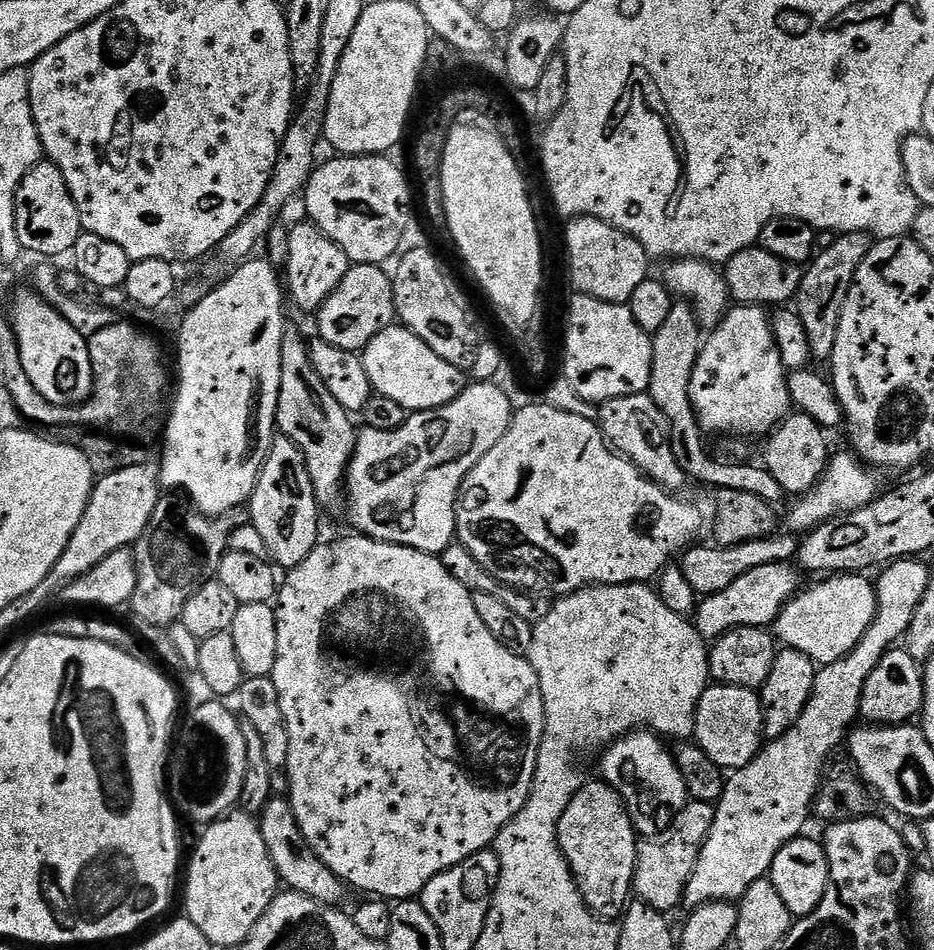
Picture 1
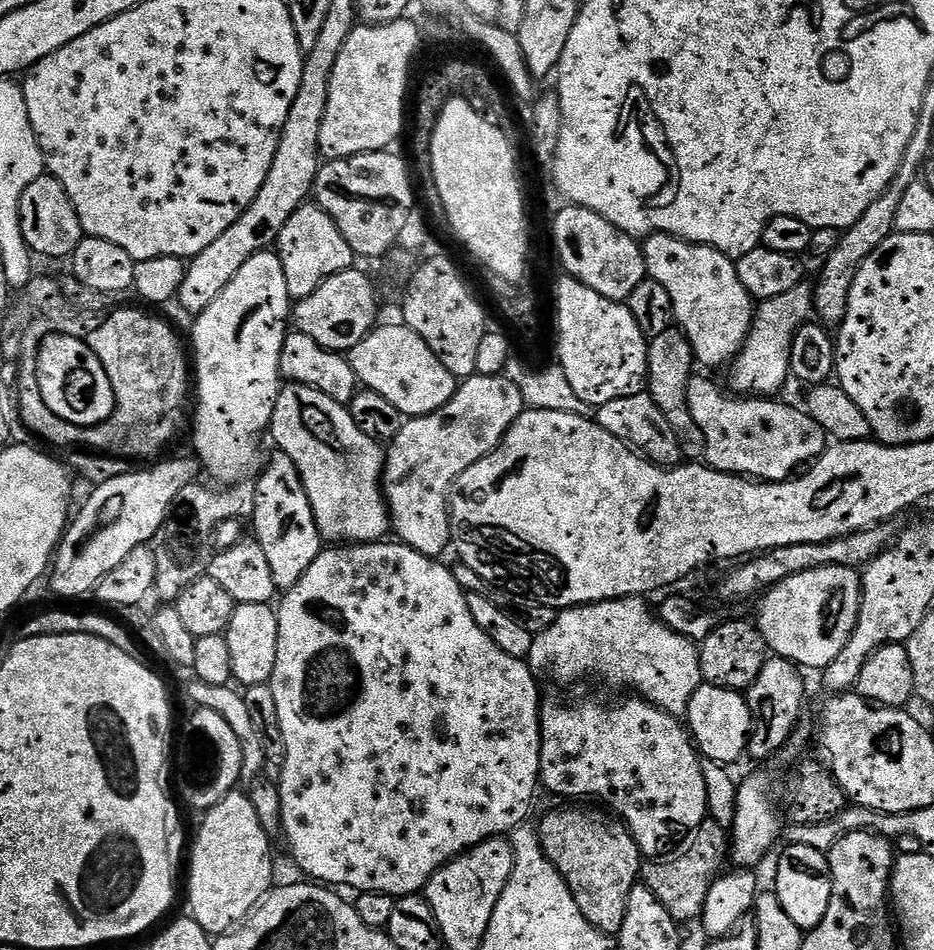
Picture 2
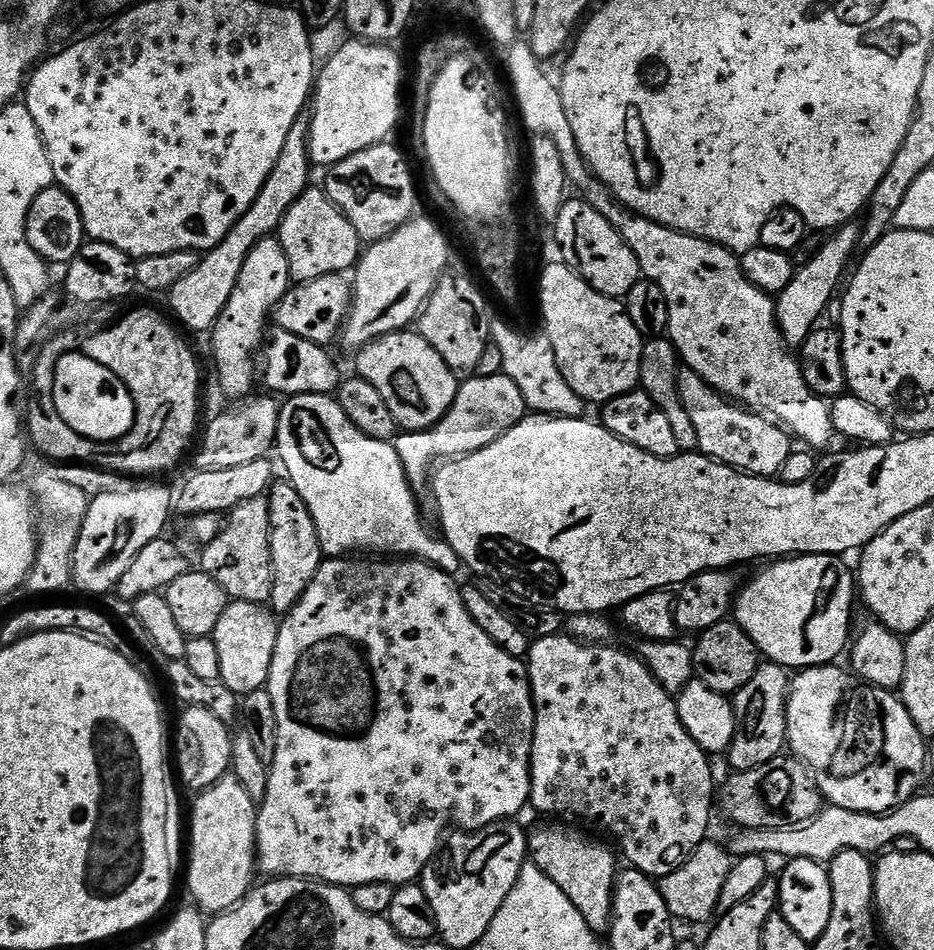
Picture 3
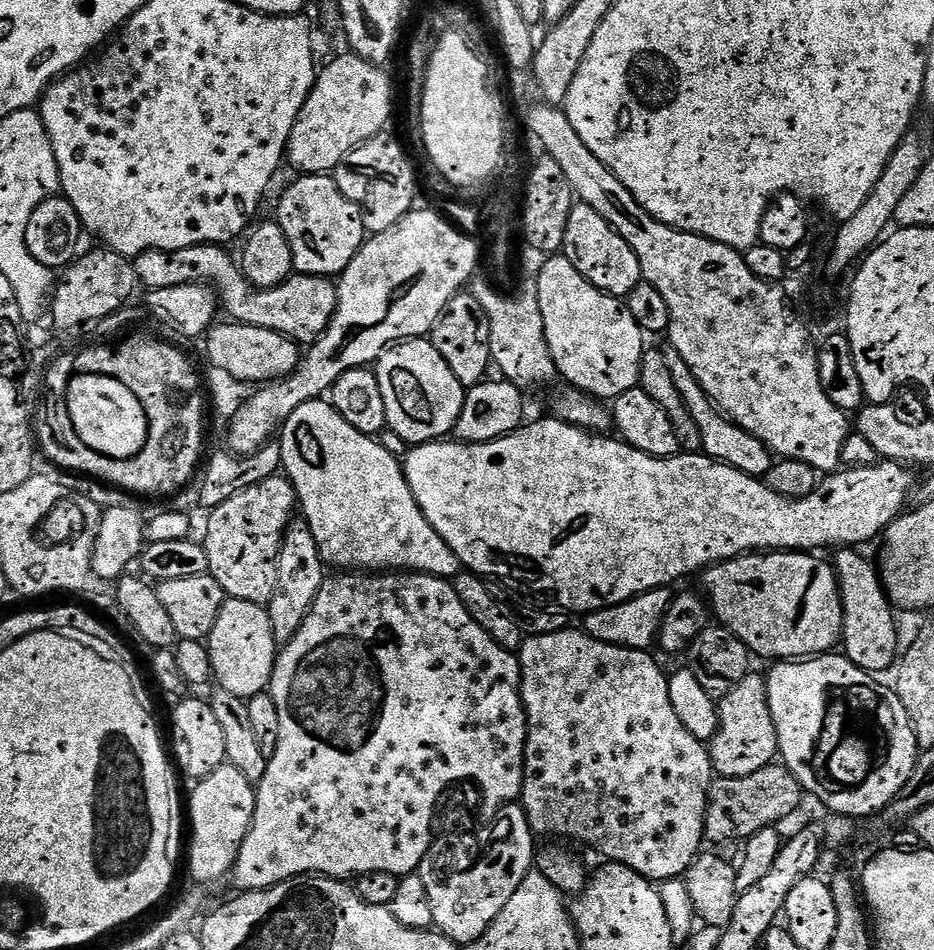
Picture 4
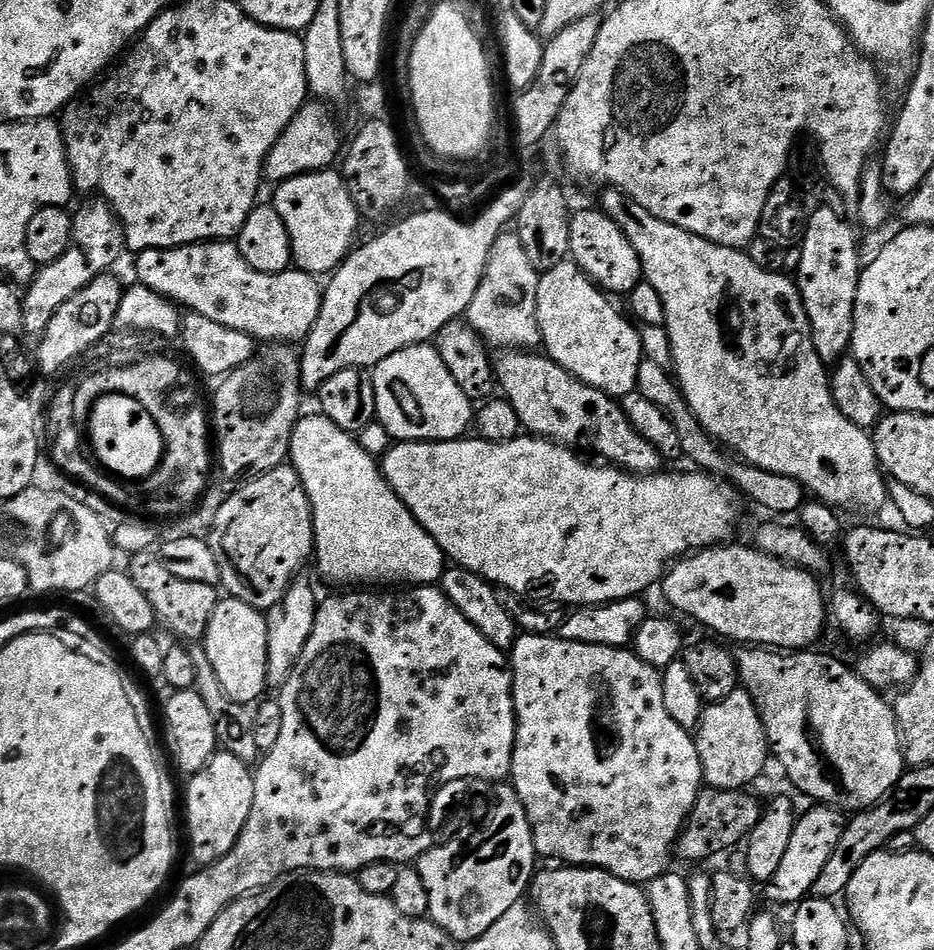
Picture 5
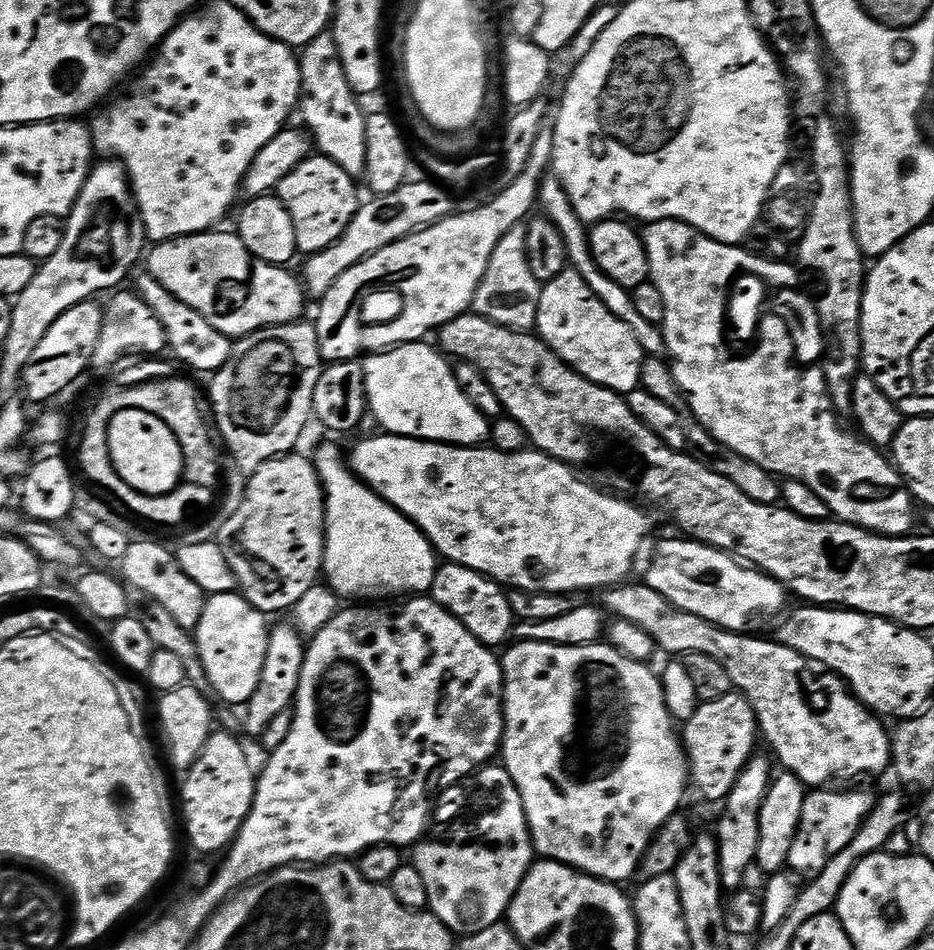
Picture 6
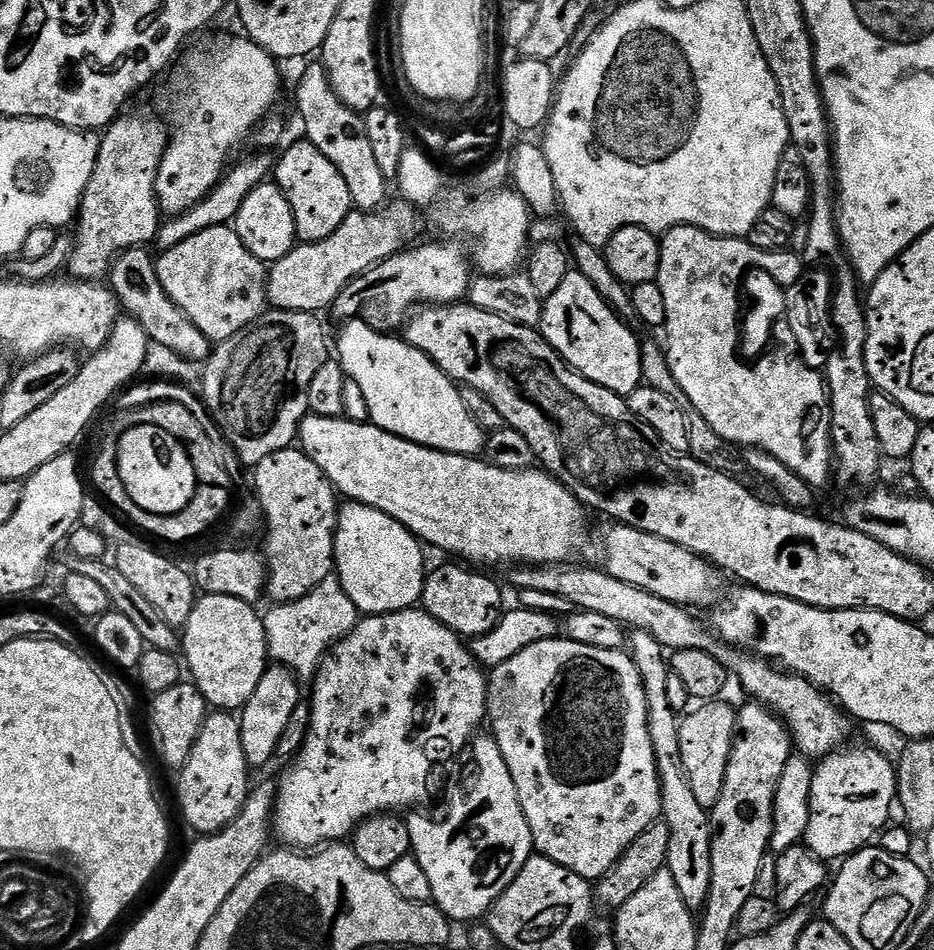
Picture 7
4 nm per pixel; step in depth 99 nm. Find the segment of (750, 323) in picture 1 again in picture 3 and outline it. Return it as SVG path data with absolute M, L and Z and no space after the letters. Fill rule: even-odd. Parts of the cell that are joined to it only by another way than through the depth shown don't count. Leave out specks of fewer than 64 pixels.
M849 222L835 229L829 235L832 237L804 265L801 263L797 267L790 286L786 286L786 290L782 290L775 297L776 321L789 349L799 349L800 345L806 342L812 329L821 323L820 315L827 310L828 303L832 299L834 299L833 301L837 299L838 293L845 283L846 273L853 263L852 255L860 248L861 231L861 225L856 222ZM848 263L850 263L849 268ZM844 271L846 271L845 276Z

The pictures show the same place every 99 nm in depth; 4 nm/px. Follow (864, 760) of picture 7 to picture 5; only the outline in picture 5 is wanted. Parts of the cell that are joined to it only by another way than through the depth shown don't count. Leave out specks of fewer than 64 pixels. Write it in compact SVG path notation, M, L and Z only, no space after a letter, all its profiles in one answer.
M812 806L808 813L801 815L794 826L794 834L790 834L790 846L786 846L786 854L778 865L778 874L767 881L768 896L776 904L795 906L812 892L814 882L818 882L818 874L822 874L822 866L830 862L830 854L834 846L842 839L846 816L843 811L827 806Z

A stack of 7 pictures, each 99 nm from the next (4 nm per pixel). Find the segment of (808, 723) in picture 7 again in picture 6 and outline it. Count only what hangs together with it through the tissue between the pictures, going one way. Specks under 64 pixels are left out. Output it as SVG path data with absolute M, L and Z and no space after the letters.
M625 582L617 587L609 588L603 593L604 604L603 607L607 609L615 619L625 620L626 622L634 622L634 626L642 626L642 630L646 630L650 634L653 641L655 641L659 651L673 652L672 656L676 658L683 658L690 654L706 654L710 658L714 658L714 662L722 662L722 666L726 666L726 674L730 674L730 682L732 683L733 689L739 692L741 696L747 698L750 702L750 706L754 710L756 715L756 722L758 725L758 732L761 737L764 736L768 739L768 744L772 747L771 755L777 756L780 759L780 768L793 772L800 781L805 784L809 789L820 790L825 787L824 784L827 780L848 780L851 776L860 776L863 772L880 772L885 767L889 767L892 758L892 738L889 729L884 729L885 721L881 717L877 716L876 713L871 712L867 706L861 700L856 699L852 695L851 688L835 674L820 674L824 676L815 676L813 665L808 661L802 654L798 654L793 648L788 648L785 644L777 642L775 639L772 640L759 640L756 636L748 636L752 634L745 634L744 632L731 632L725 628L718 627L717 624L711 624L706 622L706 618L698 618L698 614L686 614L686 610L678 610L678 606L674 606L666 598L662 598L662 594L655 592L649 584L643 582Z

